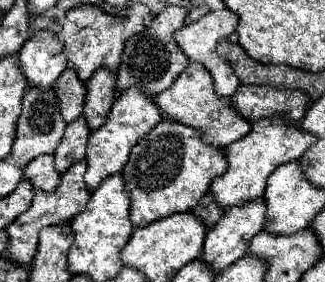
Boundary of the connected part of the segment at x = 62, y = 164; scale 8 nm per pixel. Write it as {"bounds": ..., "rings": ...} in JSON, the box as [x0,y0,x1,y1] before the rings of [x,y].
{"bounds":[54,117,90,173],"rings":[[[78,117],[74,123],[70,123],[66,127],[64,137],[54,151],[54,157],[56,157],[54,163],[56,163],[58,173],[64,173],[72,163],[84,159],[88,135],[90,135],[90,129],[88,129],[84,117]]]}

